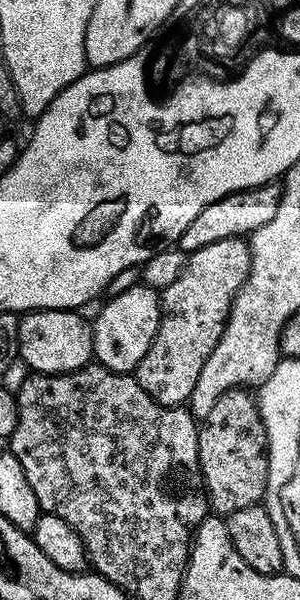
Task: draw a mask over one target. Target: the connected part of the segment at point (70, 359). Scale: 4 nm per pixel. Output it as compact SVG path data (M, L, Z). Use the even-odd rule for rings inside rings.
M28 310L19 319L18 357L36 374L68 374L92 361L91 322L75 310Z

